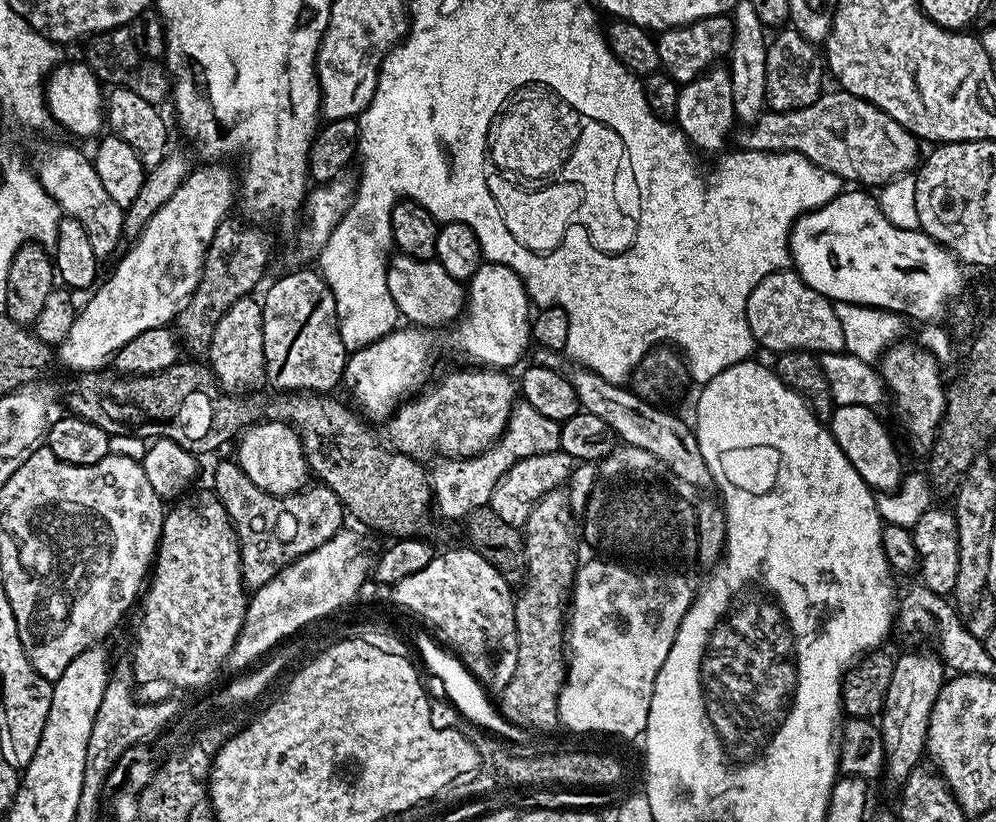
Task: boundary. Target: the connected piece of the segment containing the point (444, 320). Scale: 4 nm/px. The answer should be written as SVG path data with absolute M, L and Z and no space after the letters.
M393 255L388 261L388 285L401 317L412 326L451 325L459 321L466 307L465 285L450 278L436 259L415 260L409 256Z

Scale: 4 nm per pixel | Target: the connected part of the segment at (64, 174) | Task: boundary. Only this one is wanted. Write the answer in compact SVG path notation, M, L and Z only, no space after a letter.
M42 144L36 152L32 169L43 188L58 202L65 215L78 218L98 260L112 255L124 238L124 209L114 202L99 181L89 155L66 144Z

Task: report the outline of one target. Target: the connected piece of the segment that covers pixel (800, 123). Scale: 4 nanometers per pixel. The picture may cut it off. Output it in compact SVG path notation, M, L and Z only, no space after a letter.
M843 90L825 91L810 106L802 110L790 110L789 112L773 112L764 110L755 121L750 124L740 136L739 147L753 152L801 152L810 162L814 162L820 168L832 172L840 177L841 181L857 180L857 185L876 184L883 186L895 176L905 176L921 163L921 141L907 132L890 114L886 114L878 106L858 98L854 94Z

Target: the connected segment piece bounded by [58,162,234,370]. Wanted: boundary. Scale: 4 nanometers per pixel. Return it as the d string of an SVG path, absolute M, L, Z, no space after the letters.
M208 162L203 165L193 167L188 173L188 177L174 190L170 202L146 222L146 226L140 235L131 241L128 253L116 264L116 269L112 272L112 277L101 283L99 287L91 293L92 297L85 302L77 311L74 326L70 326L70 334L58 345L58 360L61 360L68 368L75 370L100 370L104 364L113 359L119 348L126 346L138 334L142 334L151 328L163 328L171 325L176 319L177 312L183 308L192 291L198 286L200 275L204 269L204 256L208 252L210 242L218 230L218 226L229 215L228 207L234 200L234 188L232 192L232 180L223 172L216 168L215 163Z

